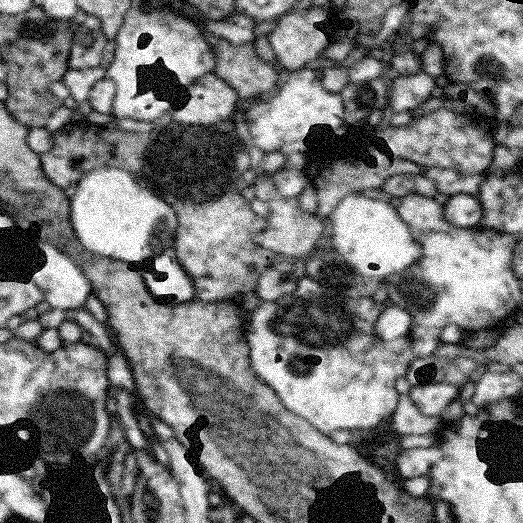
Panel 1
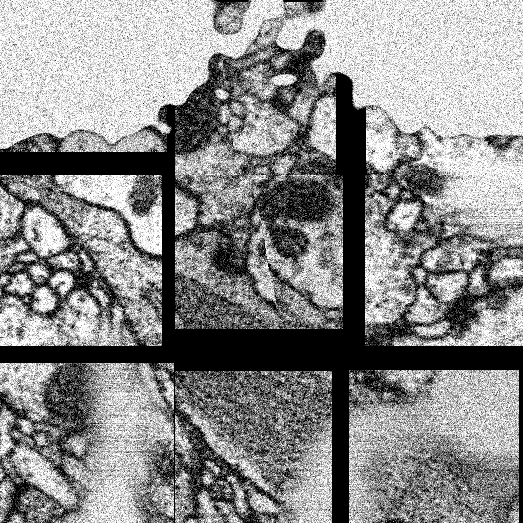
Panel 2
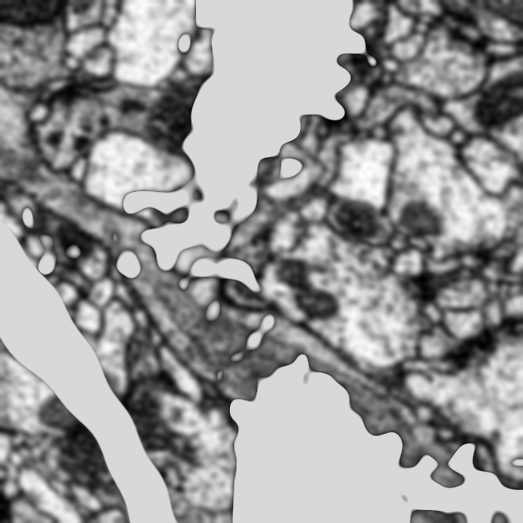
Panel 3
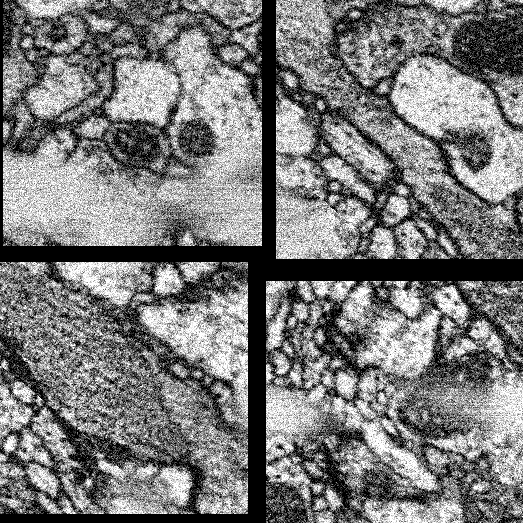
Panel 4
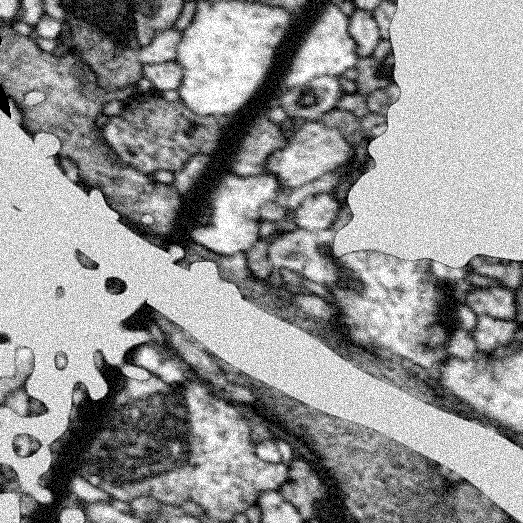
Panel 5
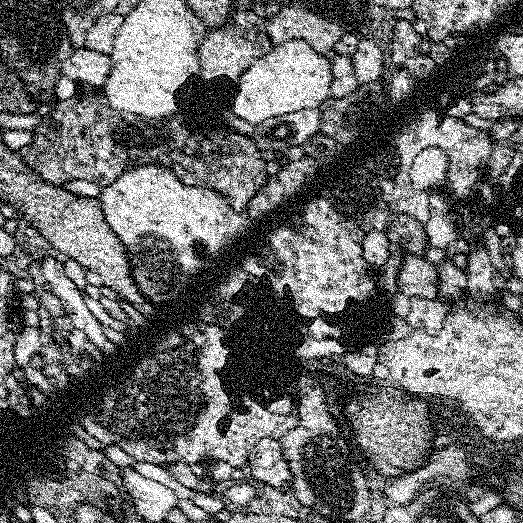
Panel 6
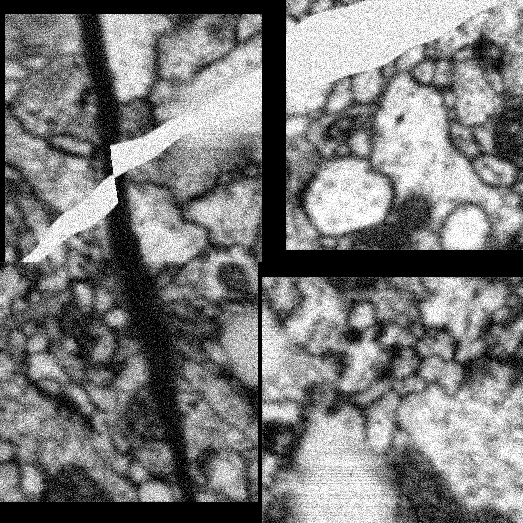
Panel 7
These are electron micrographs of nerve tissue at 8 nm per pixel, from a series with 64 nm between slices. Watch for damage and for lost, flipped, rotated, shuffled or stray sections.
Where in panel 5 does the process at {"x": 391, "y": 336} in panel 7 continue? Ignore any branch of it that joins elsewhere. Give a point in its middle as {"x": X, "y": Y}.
{"x": 482, "y": 302}

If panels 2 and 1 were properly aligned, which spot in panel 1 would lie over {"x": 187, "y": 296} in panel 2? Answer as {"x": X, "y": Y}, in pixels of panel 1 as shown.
{"x": 185, "y": 368}

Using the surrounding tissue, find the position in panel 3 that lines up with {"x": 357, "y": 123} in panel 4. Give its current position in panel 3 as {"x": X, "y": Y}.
{"x": 54, "y": 209}

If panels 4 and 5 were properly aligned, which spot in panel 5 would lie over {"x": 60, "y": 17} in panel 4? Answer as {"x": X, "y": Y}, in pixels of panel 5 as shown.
{"x": 313, "y": 83}

